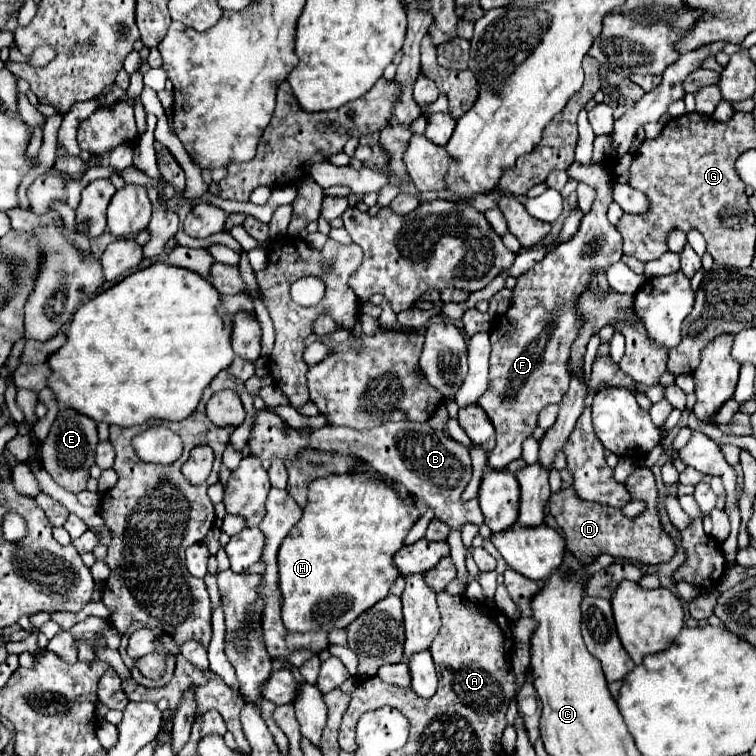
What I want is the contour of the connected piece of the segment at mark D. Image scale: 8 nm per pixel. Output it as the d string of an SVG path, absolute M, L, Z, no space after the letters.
M636 468L634 474L626 480L626 488L632 494L632 500L646 500L646 512L636 518L628 520L620 510L612 506L604 506L598 502L586 502L574 496L572 488L560 490L550 496L550 514L556 518L558 526L562 528L566 536L566 546L572 554L576 554L580 560L588 562L592 556L610 554L614 558L630 558L644 566L650 564L662 564L668 562L674 556L674 542L664 532L658 520L658 490L654 482L654 474L646 468Z

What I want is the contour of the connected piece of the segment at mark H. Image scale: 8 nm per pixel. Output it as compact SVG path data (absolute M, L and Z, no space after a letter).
M366 472L314 480L304 514L278 552L286 628L290 632L346 628L364 610L384 600L400 576L394 554L404 546L408 530L420 516L414 496L400 498L392 484L374 480Z

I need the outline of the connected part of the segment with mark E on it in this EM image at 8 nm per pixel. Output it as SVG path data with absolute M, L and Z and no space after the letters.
M60 408L58 416L50 428L50 434L40 444L40 464L54 478L56 484L78 494L78 492L86 490L86 482L88 482L86 478L90 478L88 470L94 464L96 446L98 446L96 422L92 418L80 414L74 408Z

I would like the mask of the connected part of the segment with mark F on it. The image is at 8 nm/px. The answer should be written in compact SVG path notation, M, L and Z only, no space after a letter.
M612 158L594 166L584 166L574 162L572 168L566 170L570 178L578 182L586 182L588 186L594 186L598 190L594 206L582 218L582 226L578 228L576 236L570 242L564 242L552 252L548 252L536 266L532 266L526 274L518 278L514 286L512 306L508 308L506 314L494 318L494 328L490 334L490 340L492 340L490 380L488 380L488 390L478 400L478 406L482 406L482 410L492 420L498 436L496 448L488 456L488 468L492 470L504 470L512 460L522 458L522 442L534 432L540 410L548 404L558 404L564 398L564 392L568 392L568 384L570 384L568 356L570 356L570 346L576 340L580 330L578 296L580 292L584 292L584 288L590 286L594 270L606 270L610 264L622 258L622 236L620 232L616 232L616 226L612 226L606 218L608 204L612 202L612 190L610 190L610 184L614 182L612 170L614 170Z

